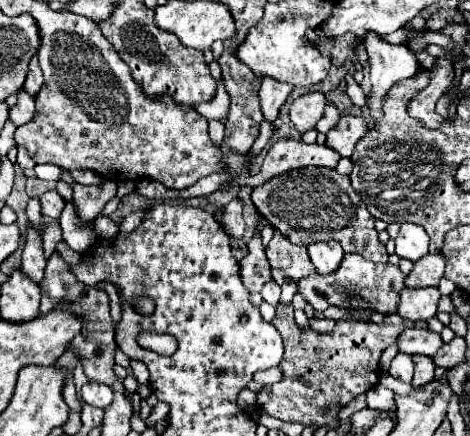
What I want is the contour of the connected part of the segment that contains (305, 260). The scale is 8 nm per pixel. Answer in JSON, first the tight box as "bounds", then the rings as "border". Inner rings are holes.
{"bounds":[265,231,315,305],"border":[[[279,231],[273,235],[273,241],[267,245],[265,251],[267,251],[267,259],[271,261],[271,267],[273,267],[273,280],[280,285],[282,290],[281,303],[285,305],[297,293],[295,283],[301,277],[315,273],[313,263],[307,255],[307,247],[293,245]]]}

